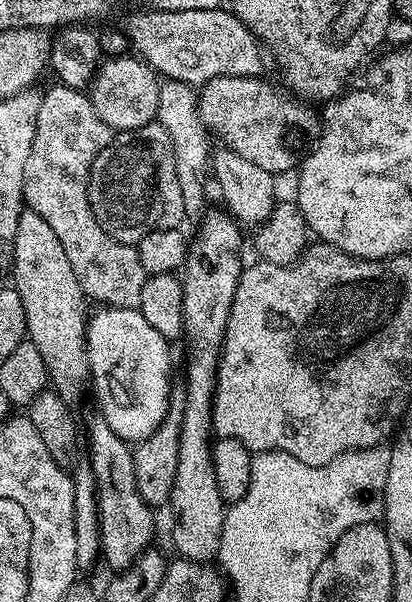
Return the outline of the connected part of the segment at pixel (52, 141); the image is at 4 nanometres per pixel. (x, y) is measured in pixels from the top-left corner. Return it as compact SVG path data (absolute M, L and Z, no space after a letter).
M61 83L54 85L40 99L22 200L25 208L36 211L36 215L56 231L56 239L60 239L64 255L68 255L68 263L72 263L72 271L76 271L82 292L91 302L99 301L99 306L112 309L138 310L148 274L140 263L137 248L107 235L90 203L90 168L96 155L112 143L115 129L100 119L91 98L83 90L69 89Z

